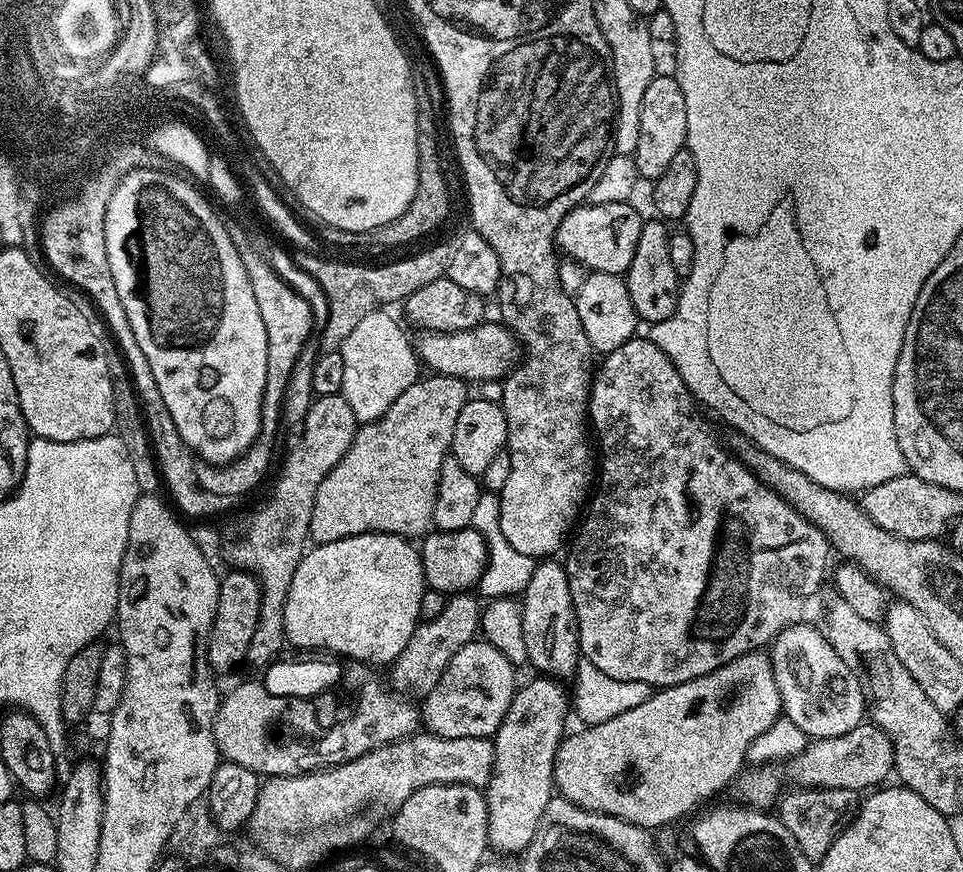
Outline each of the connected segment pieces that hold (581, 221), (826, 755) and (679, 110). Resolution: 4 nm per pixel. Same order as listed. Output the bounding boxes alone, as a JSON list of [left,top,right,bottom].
[[556,201,645,276],[787,722,894,790],[634,76,688,182]]

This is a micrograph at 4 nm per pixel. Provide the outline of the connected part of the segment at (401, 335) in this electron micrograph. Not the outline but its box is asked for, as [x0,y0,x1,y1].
[339,310,422,424]

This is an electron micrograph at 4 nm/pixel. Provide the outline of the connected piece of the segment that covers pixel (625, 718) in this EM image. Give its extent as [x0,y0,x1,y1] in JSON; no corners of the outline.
[552,650,781,830]

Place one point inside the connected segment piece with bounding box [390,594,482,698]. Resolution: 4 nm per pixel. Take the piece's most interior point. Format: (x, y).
(419, 668)

